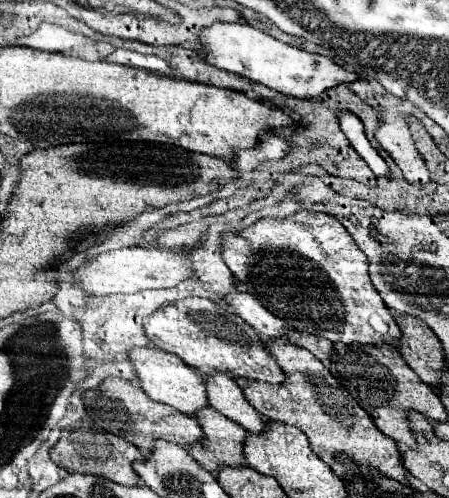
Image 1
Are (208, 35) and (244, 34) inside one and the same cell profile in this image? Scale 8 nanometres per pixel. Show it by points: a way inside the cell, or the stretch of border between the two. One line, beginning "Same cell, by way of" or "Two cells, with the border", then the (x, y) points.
Same cell, by way of (226, 37)

